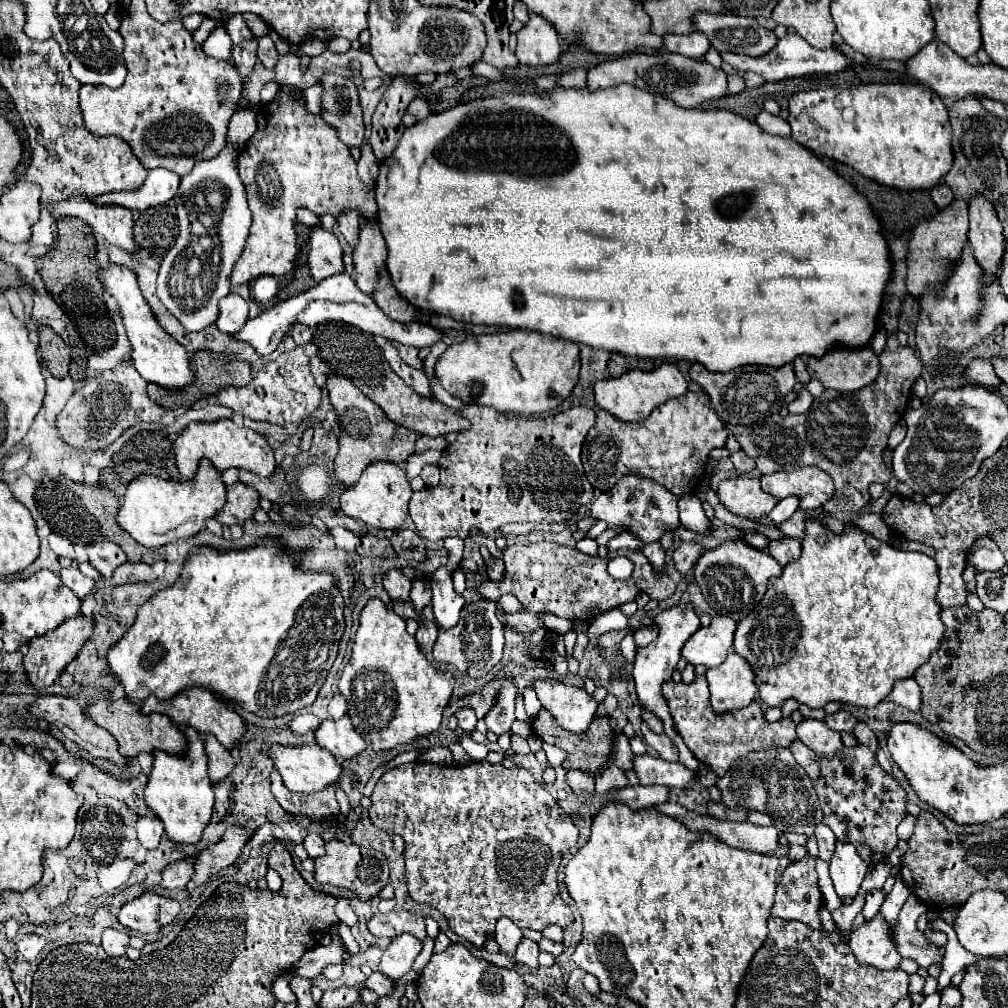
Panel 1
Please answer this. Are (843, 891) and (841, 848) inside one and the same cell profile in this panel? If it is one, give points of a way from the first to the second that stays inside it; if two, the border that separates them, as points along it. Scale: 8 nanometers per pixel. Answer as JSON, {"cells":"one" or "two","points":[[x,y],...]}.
{"cells":"one","points":[[847,884]]}

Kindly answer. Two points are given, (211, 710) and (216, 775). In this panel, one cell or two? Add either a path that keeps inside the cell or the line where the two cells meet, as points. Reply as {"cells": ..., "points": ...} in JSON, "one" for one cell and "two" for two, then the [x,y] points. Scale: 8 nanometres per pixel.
{"cells":"two","points":[[203,736],[205,734],[214,735],[222,745],[226,746],[226,749],[231,751]]}

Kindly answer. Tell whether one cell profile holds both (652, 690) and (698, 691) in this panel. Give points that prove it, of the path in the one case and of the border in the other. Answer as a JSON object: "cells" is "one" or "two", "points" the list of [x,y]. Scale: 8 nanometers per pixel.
{"cells":"two","points":[[672,680],[664,683],[662,693],[666,698],[675,728],[682,736],[686,747],[688,747],[691,754],[699,762]]}

